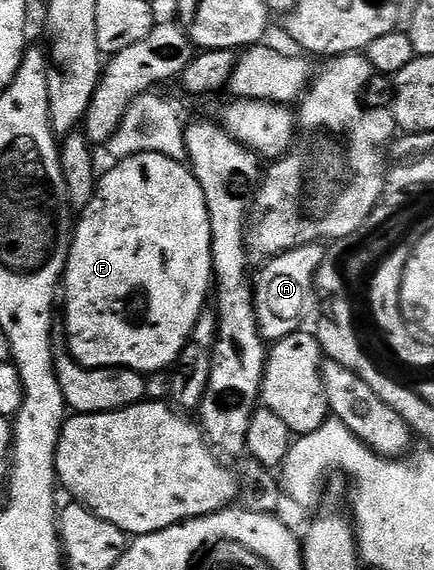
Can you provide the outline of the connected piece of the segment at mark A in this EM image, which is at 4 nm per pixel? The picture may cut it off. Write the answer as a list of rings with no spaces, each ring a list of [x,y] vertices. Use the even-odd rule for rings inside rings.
[[[322,244],[301,246],[295,250],[286,250],[282,254],[275,254],[262,270],[258,282],[253,287],[254,315],[258,318],[258,330],[267,343],[279,342],[290,334],[297,334],[310,317],[315,317],[319,309],[319,292],[315,282],[317,272],[323,262],[327,260],[327,247]]]

